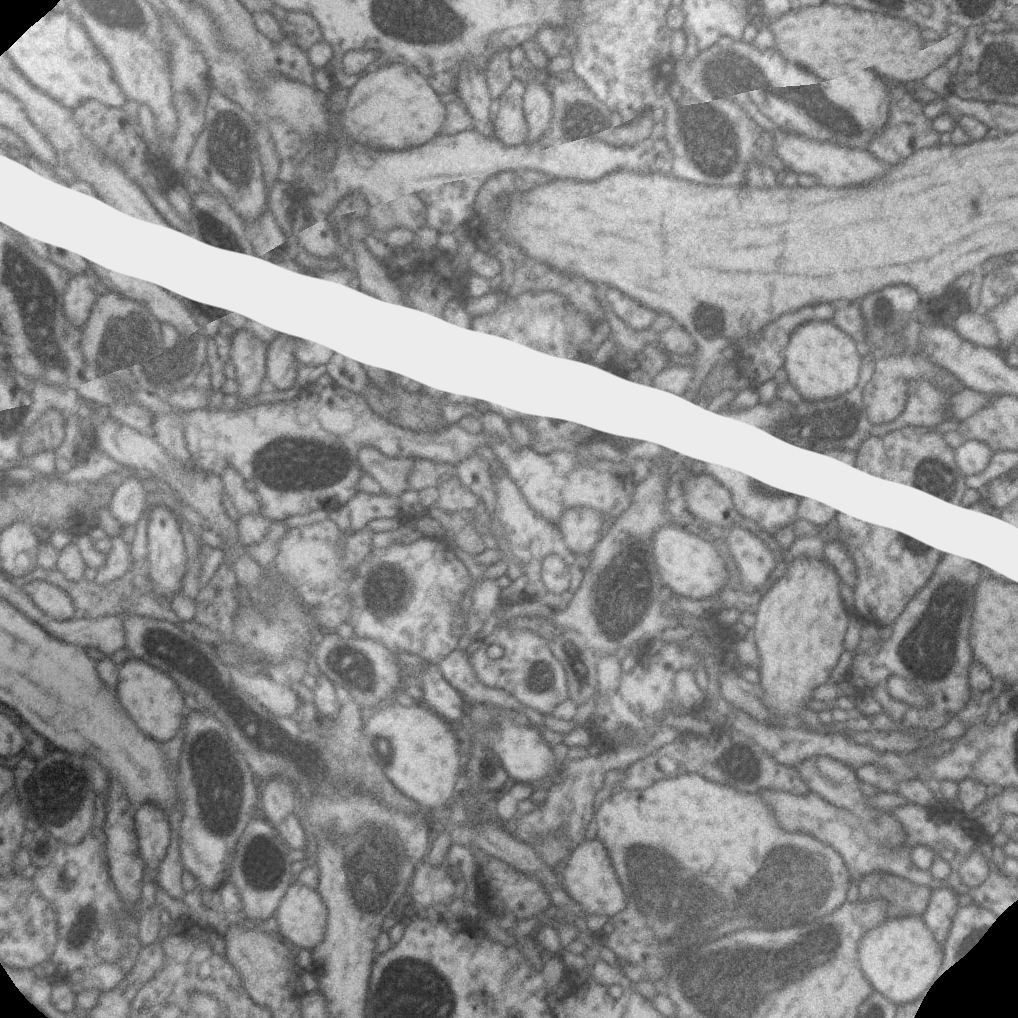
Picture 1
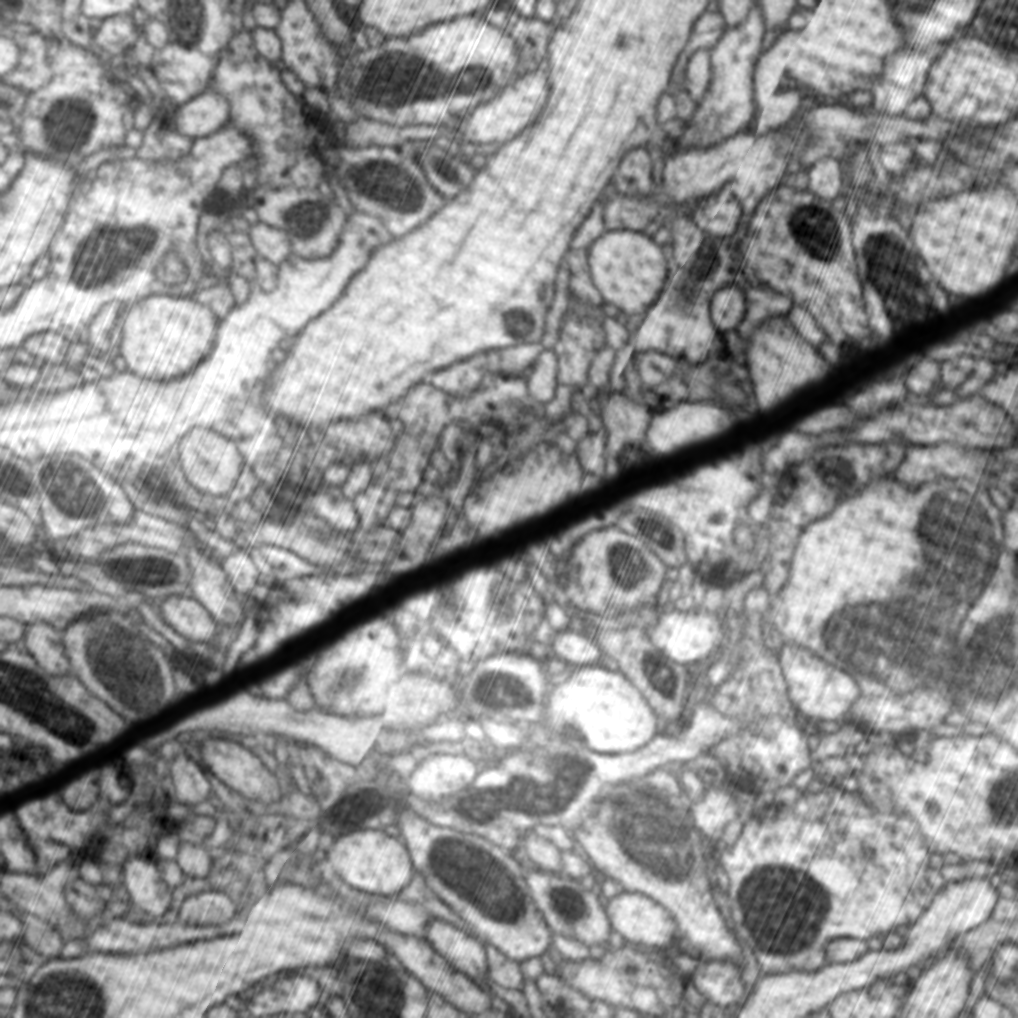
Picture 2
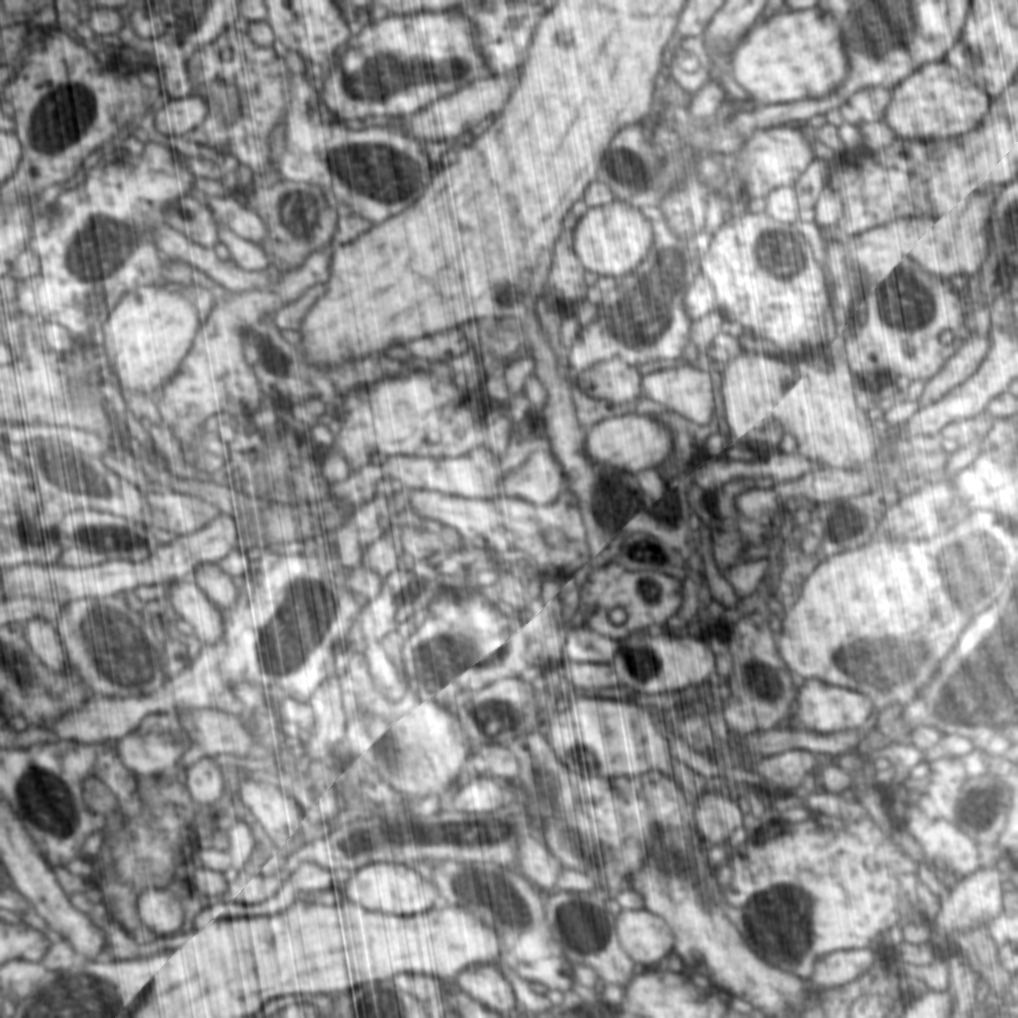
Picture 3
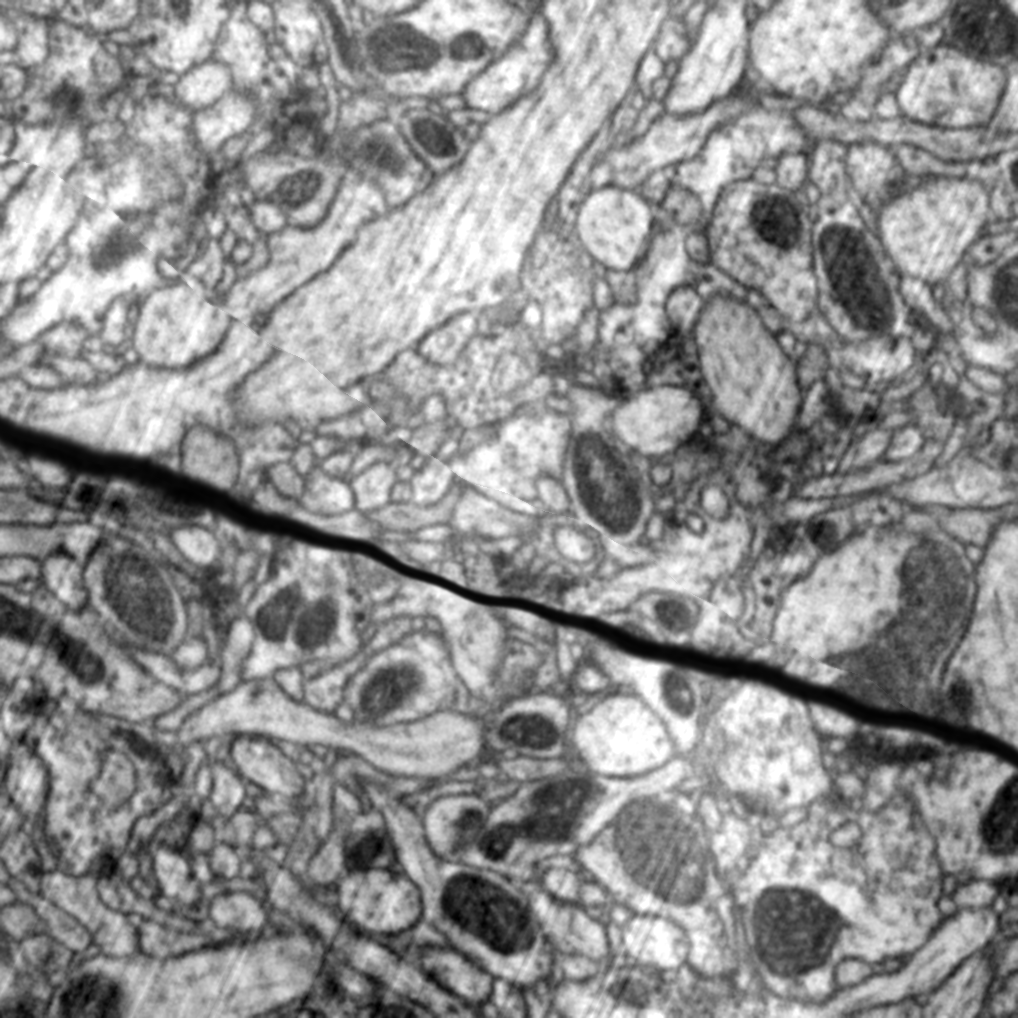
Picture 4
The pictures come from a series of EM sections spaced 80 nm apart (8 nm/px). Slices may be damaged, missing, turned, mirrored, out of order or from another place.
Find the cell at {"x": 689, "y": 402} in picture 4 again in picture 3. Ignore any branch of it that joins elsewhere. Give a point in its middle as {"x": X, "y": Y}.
{"x": 630, "y": 444}

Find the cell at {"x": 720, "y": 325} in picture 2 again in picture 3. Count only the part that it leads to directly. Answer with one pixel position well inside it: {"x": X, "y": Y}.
{"x": 699, "y": 301}

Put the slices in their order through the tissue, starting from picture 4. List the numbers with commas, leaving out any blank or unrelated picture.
4, 2, 1, 3

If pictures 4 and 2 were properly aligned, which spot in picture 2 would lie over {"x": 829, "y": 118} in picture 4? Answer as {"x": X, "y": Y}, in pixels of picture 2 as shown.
{"x": 861, "y": 116}

